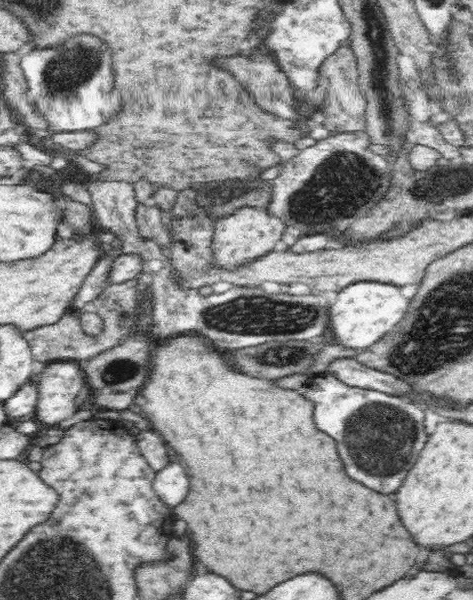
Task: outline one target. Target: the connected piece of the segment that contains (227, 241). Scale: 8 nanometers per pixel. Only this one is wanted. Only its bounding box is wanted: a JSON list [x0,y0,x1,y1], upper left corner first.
[212,206,288,269]

